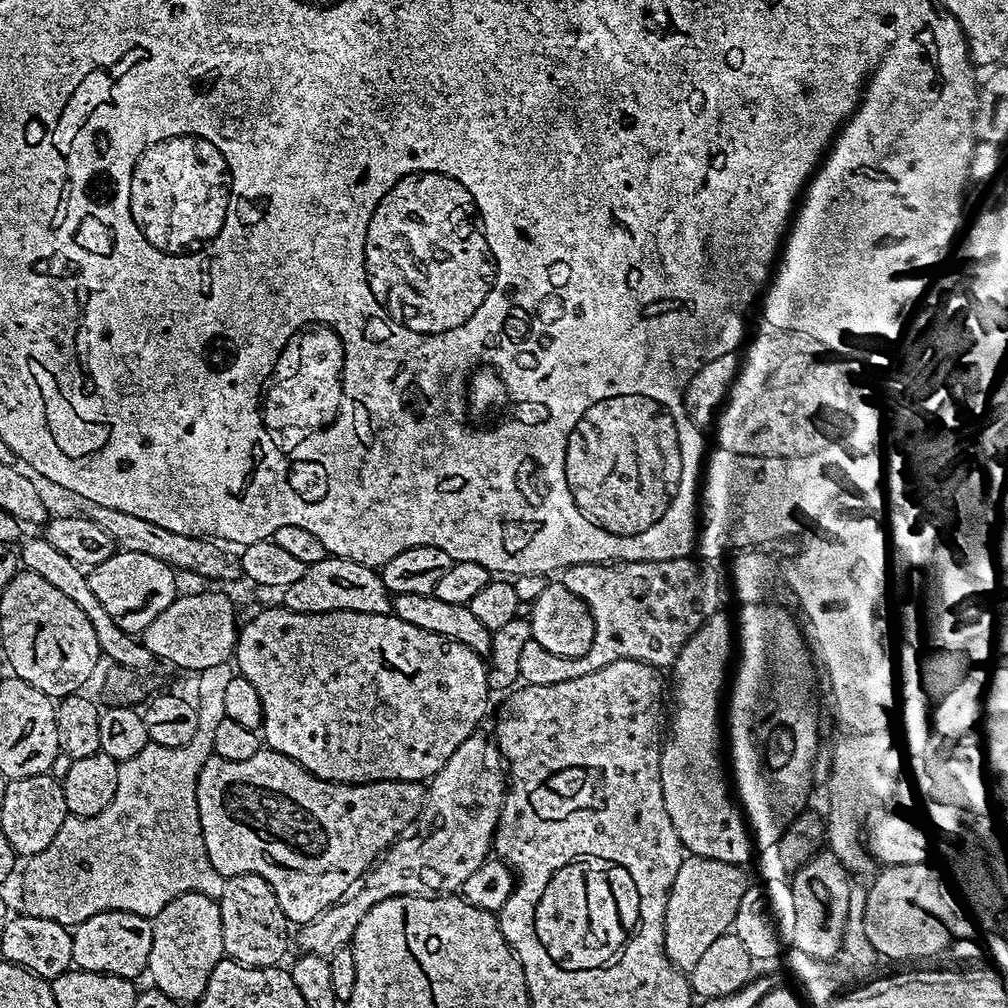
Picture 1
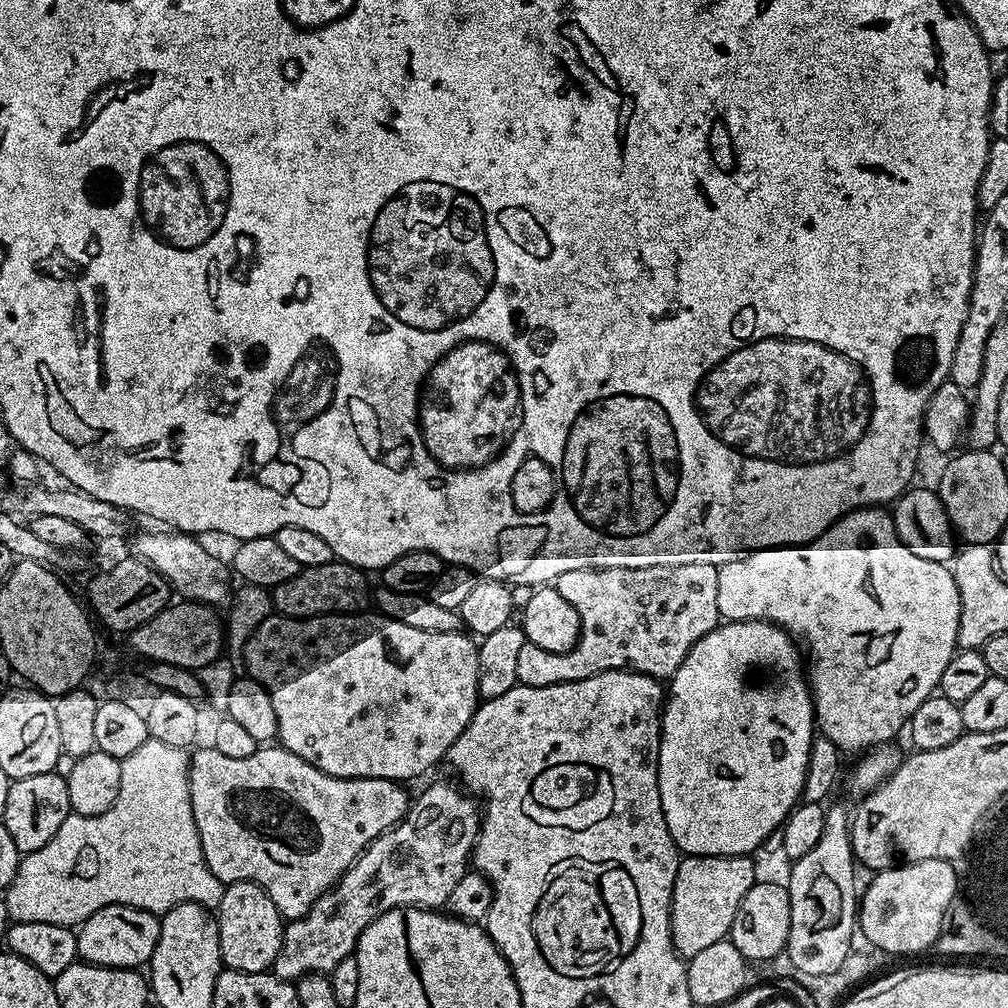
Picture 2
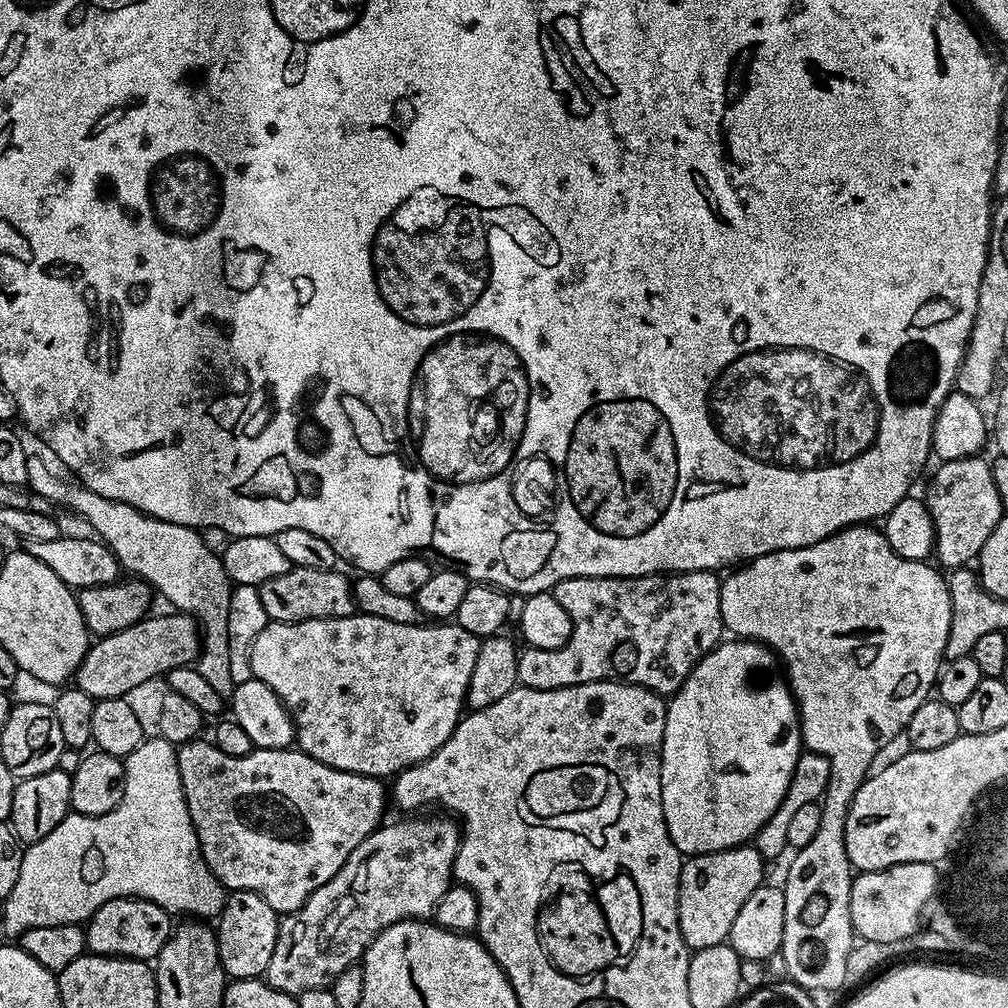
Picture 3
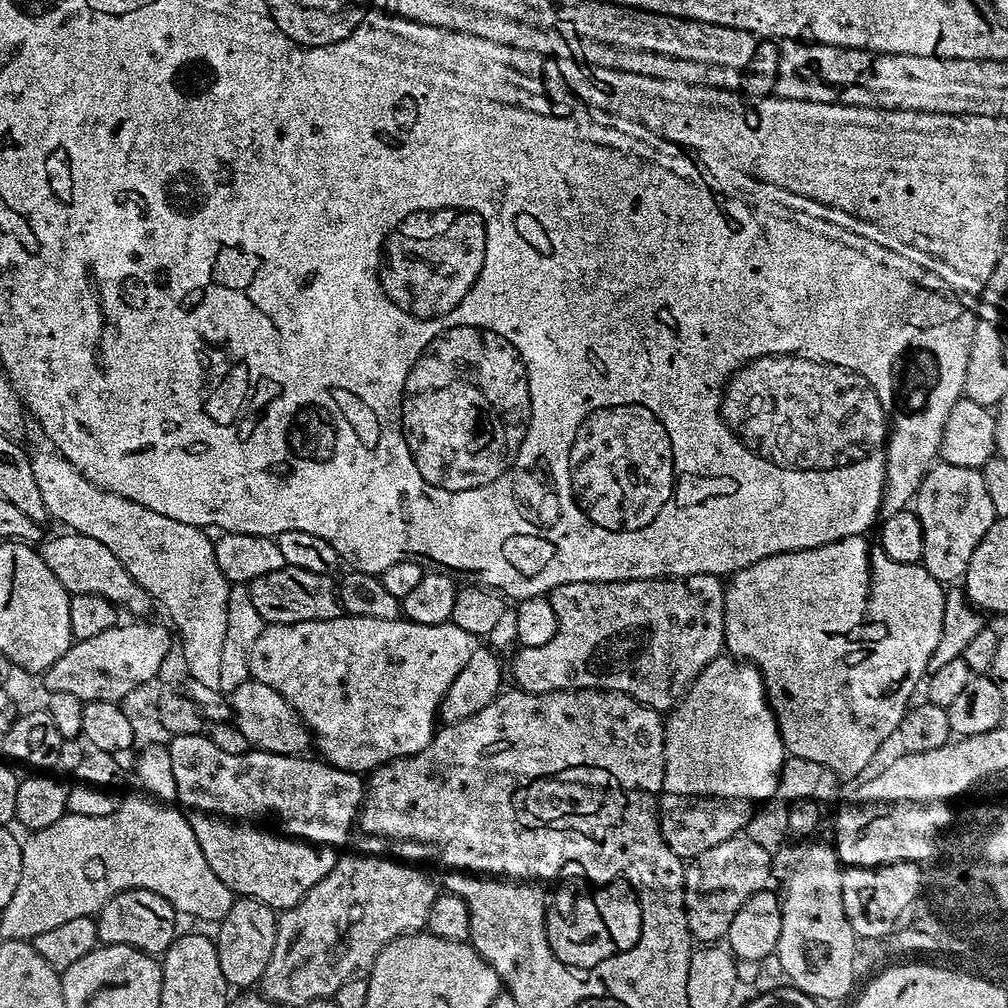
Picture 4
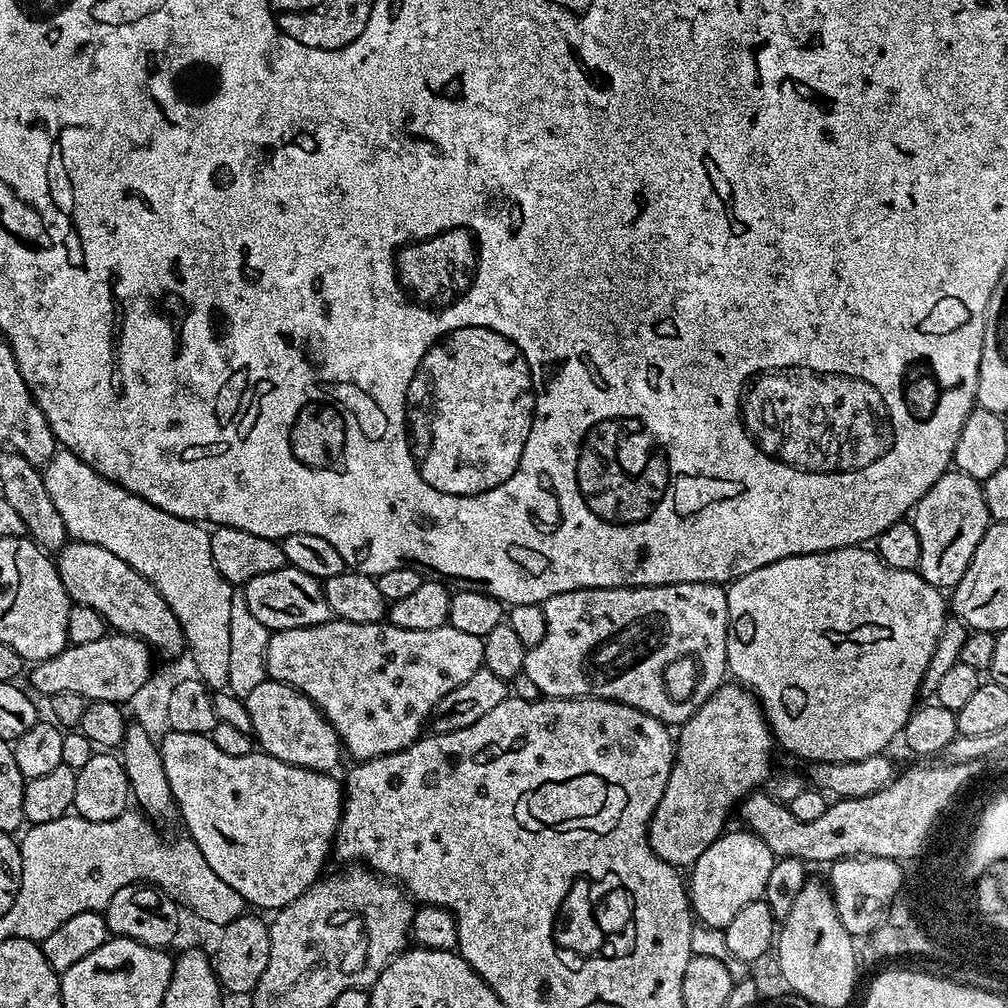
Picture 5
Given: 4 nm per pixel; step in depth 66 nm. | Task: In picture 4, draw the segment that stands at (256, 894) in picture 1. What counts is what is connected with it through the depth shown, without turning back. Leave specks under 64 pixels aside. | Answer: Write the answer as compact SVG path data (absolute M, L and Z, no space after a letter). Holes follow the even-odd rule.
M249 896L233 899L230 914L218 921L217 932L214 932L216 949L218 950L218 966L222 966L222 978L226 978L229 986L236 990L248 990L259 985L262 974L266 974L266 965L270 962L270 954L274 954L274 938L276 937L277 913L270 906Z

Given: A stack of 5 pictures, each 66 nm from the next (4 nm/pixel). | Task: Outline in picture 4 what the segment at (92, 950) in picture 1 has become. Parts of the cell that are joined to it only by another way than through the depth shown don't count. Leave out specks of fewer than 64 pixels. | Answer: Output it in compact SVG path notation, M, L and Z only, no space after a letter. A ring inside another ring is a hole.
M131 888L119 892L114 898L105 902L95 917L98 941L101 945L130 946L148 956L163 957L164 952L174 943L178 935L176 929L178 913L174 906L162 894L154 894L152 890Z

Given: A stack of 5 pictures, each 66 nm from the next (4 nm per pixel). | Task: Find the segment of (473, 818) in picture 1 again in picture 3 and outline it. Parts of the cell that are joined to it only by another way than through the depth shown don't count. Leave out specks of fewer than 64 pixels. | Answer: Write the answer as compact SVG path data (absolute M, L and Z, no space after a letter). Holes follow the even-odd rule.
M448 814L419 818L400 818L397 824L385 823L369 834L346 858L342 870L330 878L298 911L287 913L280 921L278 942L274 942L274 955L266 973L266 983L274 990L280 990L299 997L306 990L328 988L342 970L353 967L363 957L365 950L374 942L382 930L394 926L394 922L428 918L435 913L438 898L454 883L452 867L456 861L454 847L454 820Z

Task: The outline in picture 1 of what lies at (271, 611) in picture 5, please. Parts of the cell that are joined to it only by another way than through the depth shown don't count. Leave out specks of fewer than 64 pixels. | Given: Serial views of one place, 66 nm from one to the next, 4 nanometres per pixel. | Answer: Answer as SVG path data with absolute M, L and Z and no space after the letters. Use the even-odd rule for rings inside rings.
M326 554L322 562L307 565L298 582L282 589L282 596L283 607L302 614L361 612L386 616L392 611L393 593L388 591L379 571L373 565Z

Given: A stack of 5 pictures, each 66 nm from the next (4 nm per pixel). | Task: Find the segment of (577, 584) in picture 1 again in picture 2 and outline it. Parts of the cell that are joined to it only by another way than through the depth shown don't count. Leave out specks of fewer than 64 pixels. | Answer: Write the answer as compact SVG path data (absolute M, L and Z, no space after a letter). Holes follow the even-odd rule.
M667 564L666 566L646 566L645 568L583 568L582 570L566 570L566 574L558 574L554 586L574 610L578 610L580 619L580 640L569 652L551 652L525 642L518 654L518 681L526 686L554 686L562 682L574 682L582 678L590 678L606 670L627 668L630 672L641 672L661 682L667 681L682 666L686 654L706 634L710 634L721 623L722 617L718 610L718 567L714 564Z

